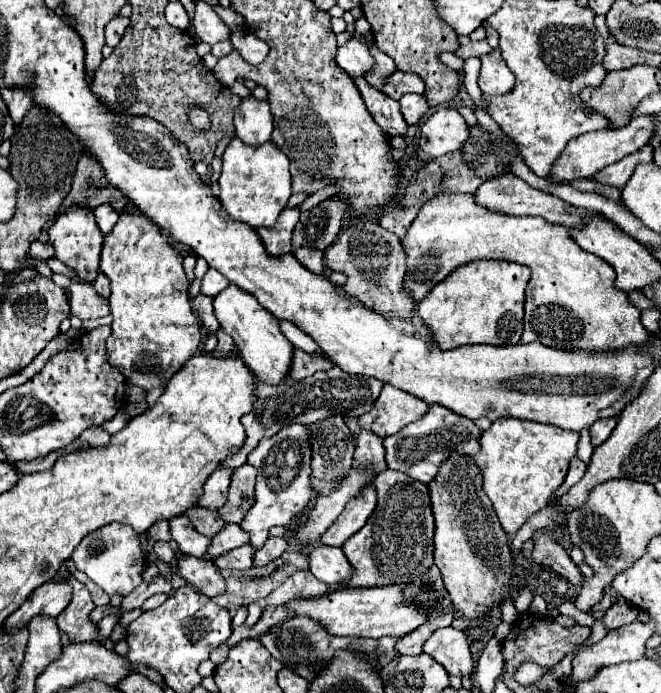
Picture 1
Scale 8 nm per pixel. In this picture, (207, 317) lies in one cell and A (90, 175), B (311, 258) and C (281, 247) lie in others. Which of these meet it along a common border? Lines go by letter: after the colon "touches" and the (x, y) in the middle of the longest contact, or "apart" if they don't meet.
A: apart
B: apart
C: apart

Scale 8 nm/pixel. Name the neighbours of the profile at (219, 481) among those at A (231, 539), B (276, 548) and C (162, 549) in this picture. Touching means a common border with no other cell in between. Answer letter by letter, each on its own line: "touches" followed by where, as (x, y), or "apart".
A: apart
B: apart
C: apart

